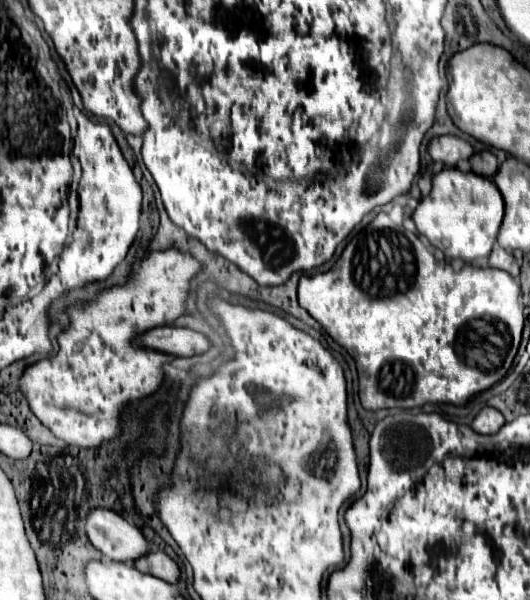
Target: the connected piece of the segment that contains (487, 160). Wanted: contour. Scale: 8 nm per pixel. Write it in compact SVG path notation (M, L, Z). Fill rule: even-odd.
M484 150L480 154L474 154L470 156L470 166L476 174L482 174L482 176L492 176L496 170L498 170L498 160L492 152Z

